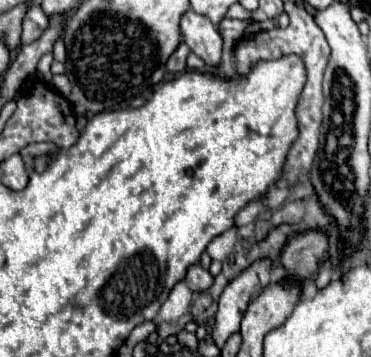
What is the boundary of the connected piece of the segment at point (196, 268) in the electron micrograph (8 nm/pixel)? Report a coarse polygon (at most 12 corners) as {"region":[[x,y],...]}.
{"region":[[192,265],[184,281],[192,291],[202,293],[214,277],[202,265]]}

